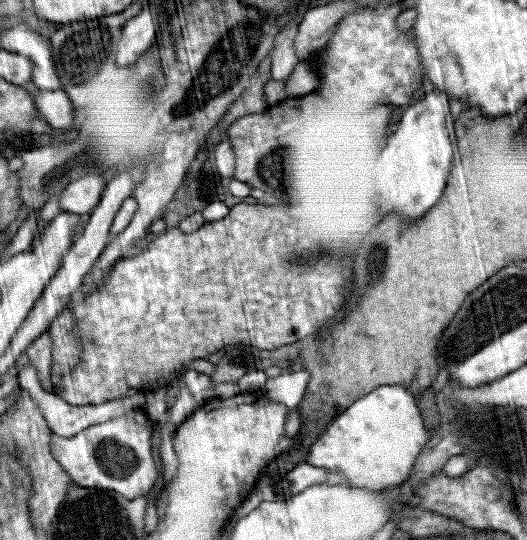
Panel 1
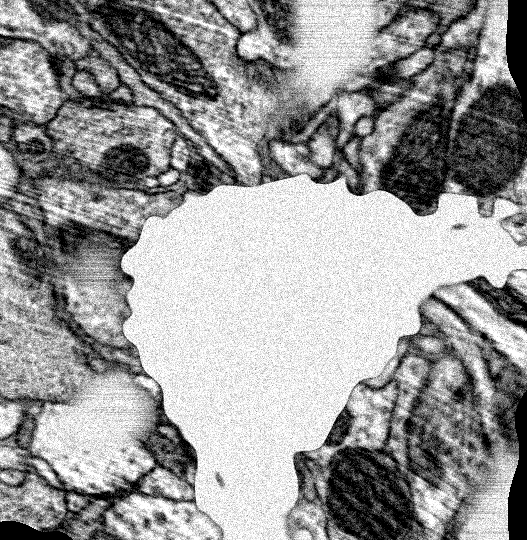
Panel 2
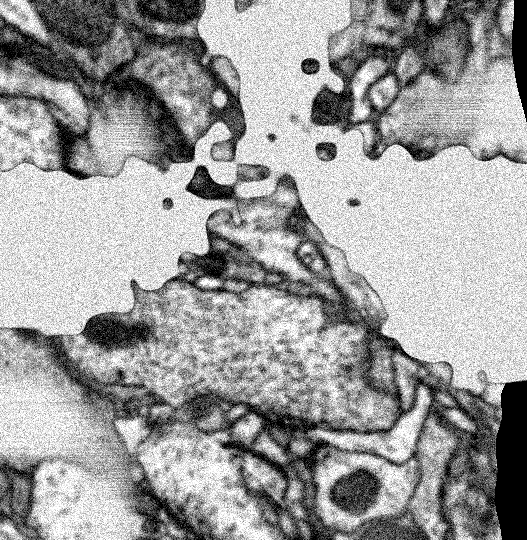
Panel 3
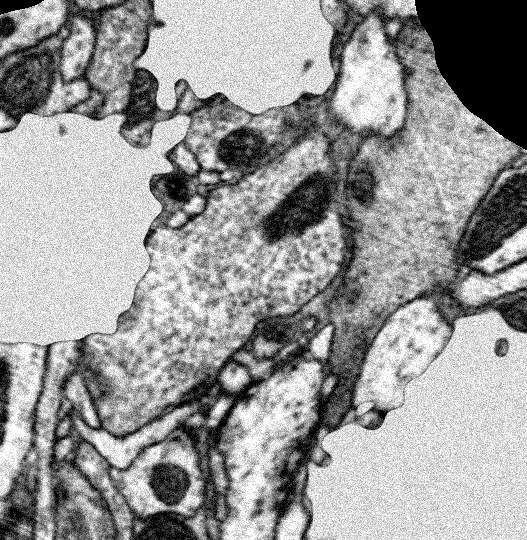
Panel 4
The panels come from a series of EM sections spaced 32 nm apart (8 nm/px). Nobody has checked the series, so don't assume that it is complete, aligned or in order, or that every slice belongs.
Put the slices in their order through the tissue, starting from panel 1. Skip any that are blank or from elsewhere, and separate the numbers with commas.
1, 3, 4, 2

